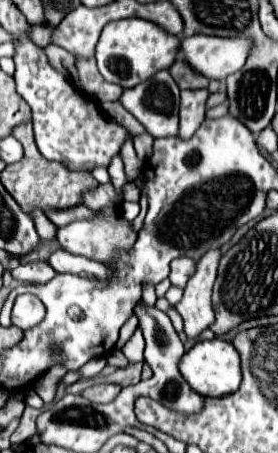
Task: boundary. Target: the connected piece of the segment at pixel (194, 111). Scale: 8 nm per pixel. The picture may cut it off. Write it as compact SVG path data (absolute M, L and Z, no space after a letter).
M181 90L179 103L179 137L188 140L205 120L209 90Z

